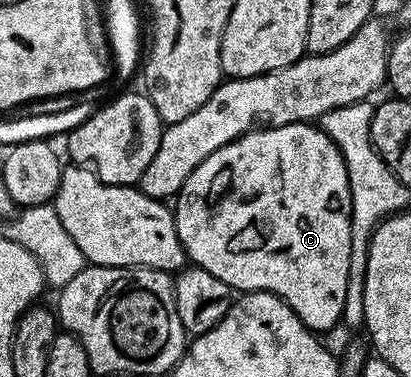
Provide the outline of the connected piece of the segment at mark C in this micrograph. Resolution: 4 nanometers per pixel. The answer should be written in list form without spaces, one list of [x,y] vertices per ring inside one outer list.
[[[292,122],[287,128],[253,128],[242,138],[235,138],[231,144],[218,148],[216,154],[206,156],[186,180],[179,194],[175,195],[174,213],[178,240],[184,245],[185,255],[195,265],[206,268],[210,276],[226,280],[226,284],[236,292],[265,290],[267,294],[276,294],[302,320],[302,324],[313,332],[328,330],[331,326],[339,327],[343,316],[343,305],[346,304],[346,284],[350,267],[351,250],[351,188],[347,176],[343,154],[322,129],[314,128],[312,122]]]

